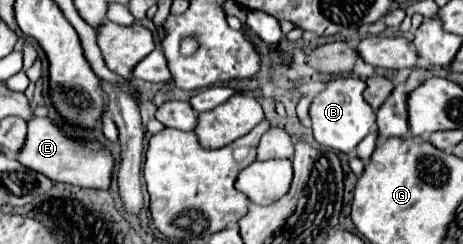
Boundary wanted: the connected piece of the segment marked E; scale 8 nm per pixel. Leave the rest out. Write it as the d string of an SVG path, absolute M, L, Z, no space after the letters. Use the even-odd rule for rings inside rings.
M37 117L29 121L27 141L21 153L17 153L17 161L27 165L29 169L45 173L53 181L99 189L99 191L107 191L111 187L111 175L115 167L113 153L99 139L71 137L61 127L57 127L49 117Z

